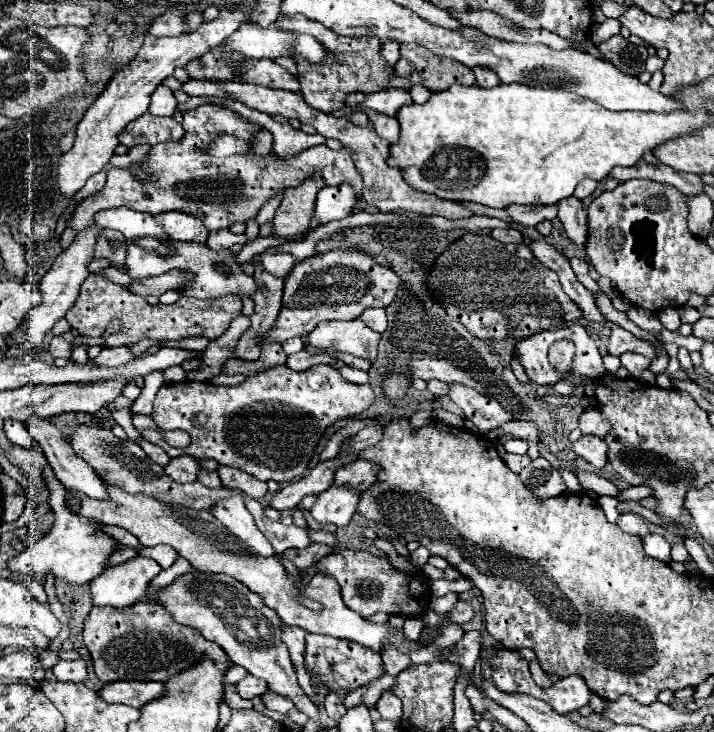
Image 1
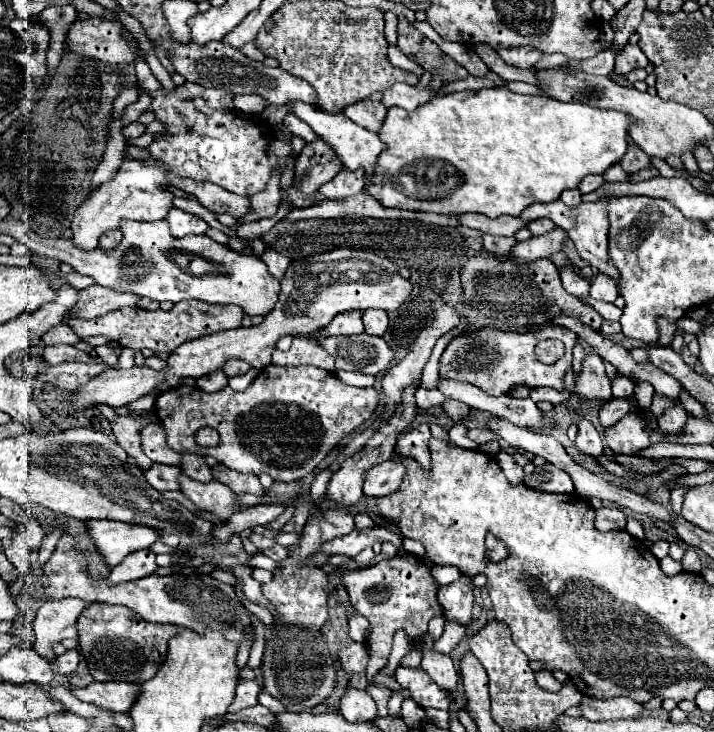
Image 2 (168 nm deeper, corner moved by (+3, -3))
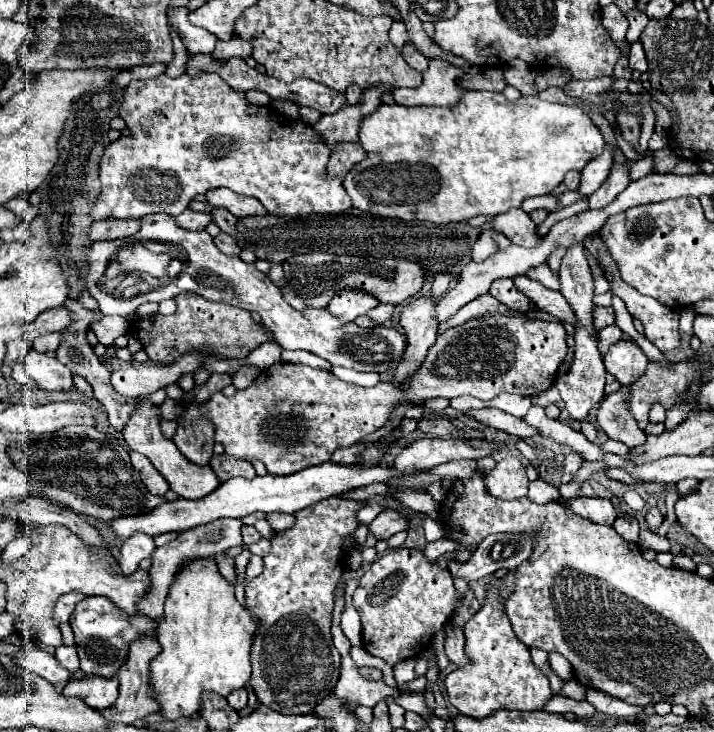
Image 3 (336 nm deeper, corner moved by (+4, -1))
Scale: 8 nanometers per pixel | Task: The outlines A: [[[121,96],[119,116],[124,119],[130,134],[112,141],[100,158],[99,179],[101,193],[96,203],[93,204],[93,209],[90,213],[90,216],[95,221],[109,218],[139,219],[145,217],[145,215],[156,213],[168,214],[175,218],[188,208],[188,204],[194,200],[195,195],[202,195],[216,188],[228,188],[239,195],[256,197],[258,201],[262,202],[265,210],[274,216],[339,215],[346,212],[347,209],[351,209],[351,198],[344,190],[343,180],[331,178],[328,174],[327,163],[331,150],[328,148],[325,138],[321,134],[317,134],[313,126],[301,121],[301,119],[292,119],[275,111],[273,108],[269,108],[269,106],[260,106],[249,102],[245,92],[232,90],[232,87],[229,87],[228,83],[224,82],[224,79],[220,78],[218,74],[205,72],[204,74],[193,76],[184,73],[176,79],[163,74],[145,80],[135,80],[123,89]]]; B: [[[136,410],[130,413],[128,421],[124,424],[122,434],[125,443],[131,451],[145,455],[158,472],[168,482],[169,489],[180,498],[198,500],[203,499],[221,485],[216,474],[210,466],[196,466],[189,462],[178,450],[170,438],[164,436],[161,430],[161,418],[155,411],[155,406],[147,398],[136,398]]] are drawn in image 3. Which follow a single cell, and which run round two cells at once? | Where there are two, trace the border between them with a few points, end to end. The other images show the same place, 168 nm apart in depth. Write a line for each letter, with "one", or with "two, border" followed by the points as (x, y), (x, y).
A: one
B: one

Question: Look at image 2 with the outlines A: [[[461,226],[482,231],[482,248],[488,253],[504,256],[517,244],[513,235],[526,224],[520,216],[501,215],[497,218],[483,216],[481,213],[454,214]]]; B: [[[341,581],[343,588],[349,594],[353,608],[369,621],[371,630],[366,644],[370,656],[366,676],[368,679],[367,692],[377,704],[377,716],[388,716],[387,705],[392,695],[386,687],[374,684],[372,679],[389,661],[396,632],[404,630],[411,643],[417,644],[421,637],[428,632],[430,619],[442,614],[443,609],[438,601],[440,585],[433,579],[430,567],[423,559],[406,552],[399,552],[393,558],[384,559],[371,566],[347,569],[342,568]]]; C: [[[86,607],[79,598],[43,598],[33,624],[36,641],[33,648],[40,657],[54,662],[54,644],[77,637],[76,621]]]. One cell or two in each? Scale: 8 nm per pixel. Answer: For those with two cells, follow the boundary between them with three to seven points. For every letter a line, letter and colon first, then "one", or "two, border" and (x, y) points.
A: two, border (482, 234), (497, 235), (512, 236)
B: one
C: one

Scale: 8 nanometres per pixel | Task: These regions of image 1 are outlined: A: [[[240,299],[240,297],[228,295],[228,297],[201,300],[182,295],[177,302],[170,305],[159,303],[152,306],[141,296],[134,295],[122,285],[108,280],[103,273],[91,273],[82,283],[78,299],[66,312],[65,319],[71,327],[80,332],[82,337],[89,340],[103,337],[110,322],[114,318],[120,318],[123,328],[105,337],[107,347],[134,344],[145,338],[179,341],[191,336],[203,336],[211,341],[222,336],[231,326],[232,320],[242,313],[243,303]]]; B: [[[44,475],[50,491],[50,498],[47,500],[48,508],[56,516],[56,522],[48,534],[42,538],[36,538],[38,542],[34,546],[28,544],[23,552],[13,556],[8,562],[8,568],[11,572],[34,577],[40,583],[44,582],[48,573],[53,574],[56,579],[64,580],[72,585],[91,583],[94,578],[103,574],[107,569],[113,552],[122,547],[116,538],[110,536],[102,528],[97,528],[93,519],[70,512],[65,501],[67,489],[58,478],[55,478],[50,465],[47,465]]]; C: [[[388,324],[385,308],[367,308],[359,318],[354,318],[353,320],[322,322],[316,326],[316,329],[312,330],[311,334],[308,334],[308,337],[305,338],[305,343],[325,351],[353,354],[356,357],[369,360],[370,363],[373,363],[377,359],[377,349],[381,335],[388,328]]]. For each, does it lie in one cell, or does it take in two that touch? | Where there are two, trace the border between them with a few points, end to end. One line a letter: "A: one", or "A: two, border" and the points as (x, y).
A: one
B: one
C: two, border (359, 318), (370, 327), (380, 335)

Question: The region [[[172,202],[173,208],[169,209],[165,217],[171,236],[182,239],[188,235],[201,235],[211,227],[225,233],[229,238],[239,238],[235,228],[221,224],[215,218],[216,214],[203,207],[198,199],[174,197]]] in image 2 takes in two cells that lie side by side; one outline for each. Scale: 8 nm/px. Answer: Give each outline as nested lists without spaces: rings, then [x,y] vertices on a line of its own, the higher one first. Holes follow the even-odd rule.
[[[174,197],[172,199],[173,206],[177,207],[178,209],[181,209],[187,213],[191,213],[192,215],[198,215],[198,217],[201,217],[203,221],[207,222],[207,225],[209,227],[217,229],[225,235],[227,235],[229,238],[239,238],[236,229],[235,228],[229,228],[223,224],[221,224],[216,218],[216,214],[212,211],[209,211],[206,207],[203,207],[201,203],[199,203],[199,200],[196,198],[180,198],[180,197]]]
[[[175,206],[169,209],[165,219],[169,223],[171,236],[177,239],[182,239],[188,235],[205,234],[209,229],[209,225],[201,217],[187,213]]]

